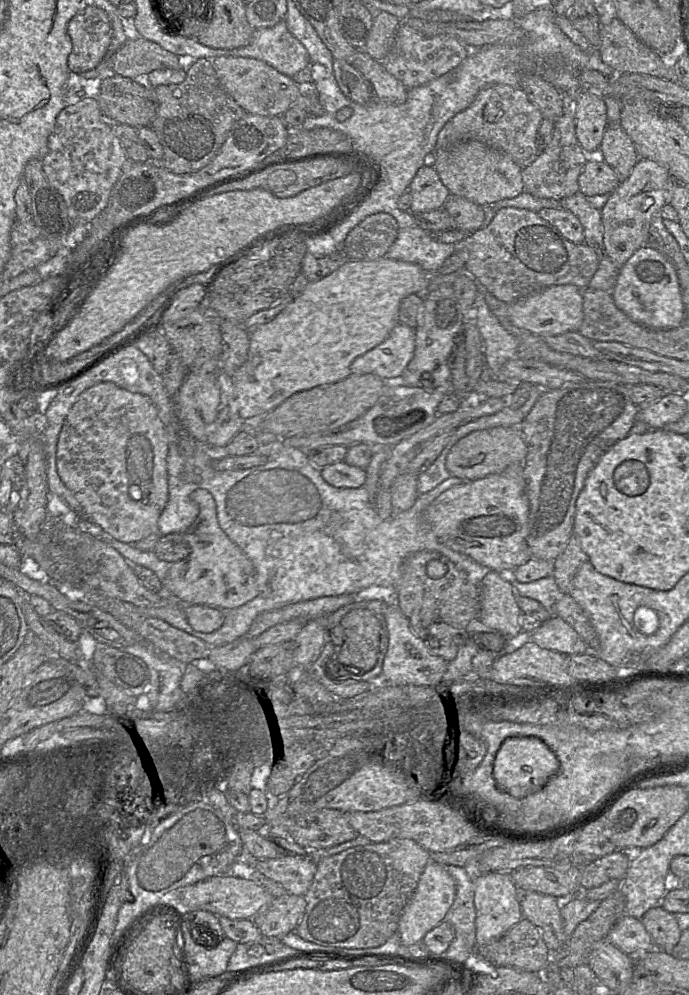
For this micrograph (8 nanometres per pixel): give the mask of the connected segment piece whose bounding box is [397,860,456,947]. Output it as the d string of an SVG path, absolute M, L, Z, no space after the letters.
M430 860L423 870L417 887L408 900L398 922L401 944L408 947L423 940L425 934L444 921L456 894L456 884L442 864Z

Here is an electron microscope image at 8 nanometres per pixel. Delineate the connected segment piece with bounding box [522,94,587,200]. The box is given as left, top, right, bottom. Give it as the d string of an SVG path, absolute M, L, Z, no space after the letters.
M562 94L562 97L563 115L556 120L551 141L536 160L522 170L524 191L538 198L562 200L577 193L580 190L578 178L587 162L576 133L578 95Z

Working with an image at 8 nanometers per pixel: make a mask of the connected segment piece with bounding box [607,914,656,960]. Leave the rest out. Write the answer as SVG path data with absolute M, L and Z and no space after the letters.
M626 914L616 922L607 940L625 953L632 955L635 960L639 954L656 949L642 920Z

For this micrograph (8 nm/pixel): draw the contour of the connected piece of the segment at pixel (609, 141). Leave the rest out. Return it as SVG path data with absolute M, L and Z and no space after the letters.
M620 123L609 126L600 152L604 156L605 162L616 172L620 184L629 178L634 166L641 159L634 142Z

